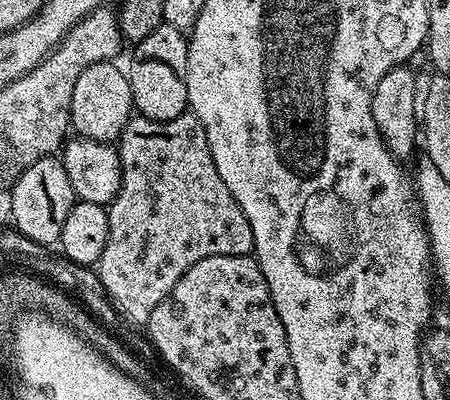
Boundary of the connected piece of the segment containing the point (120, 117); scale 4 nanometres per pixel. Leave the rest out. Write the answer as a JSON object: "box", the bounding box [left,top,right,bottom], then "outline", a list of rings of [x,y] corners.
{"box":[69,61,135,144],"outline":[[[113,61],[96,63],[87,65],[87,69],[79,73],[79,81],[75,81],[75,89],[71,93],[73,104],[69,106],[69,114],[72,130],[80,138],[116,144],[121,138],[123,129],[129,124],[135,111],[133,94],[128,74],[122,68],[120,71],[117,65]]]}

